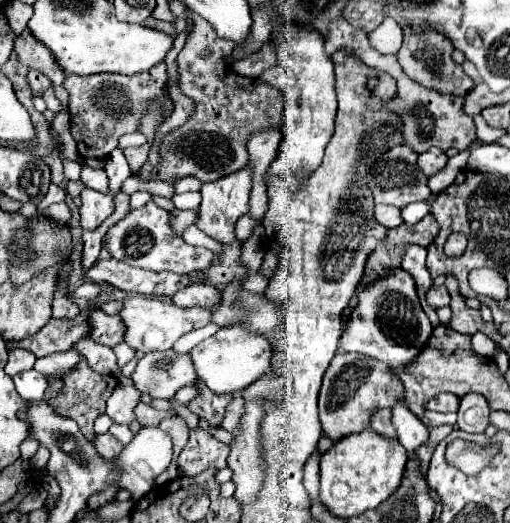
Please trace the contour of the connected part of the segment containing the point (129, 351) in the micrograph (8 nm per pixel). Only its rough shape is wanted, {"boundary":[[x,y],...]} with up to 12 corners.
{"boundary":[[121,342],[113,348],[117,366],[123,366],[135,356],[135,350]]}

